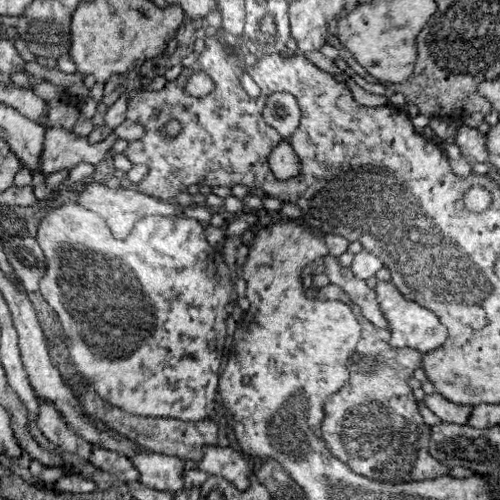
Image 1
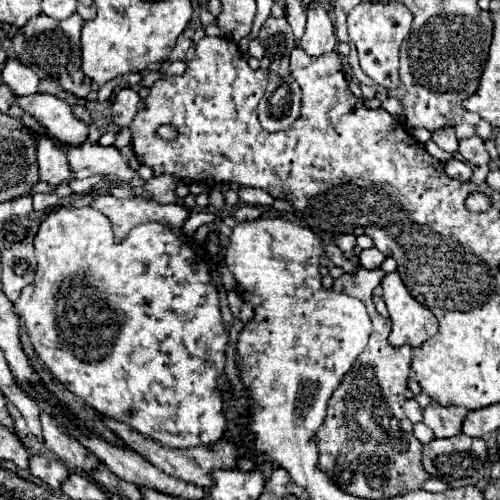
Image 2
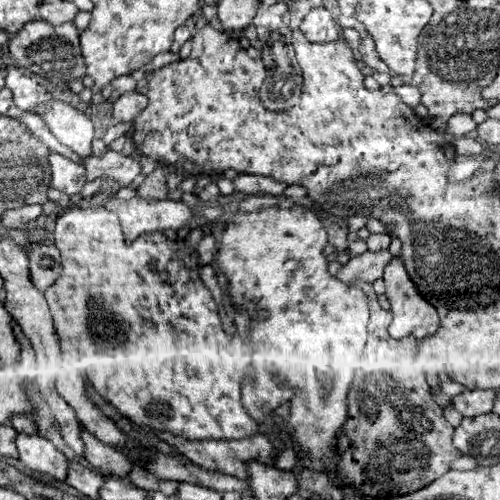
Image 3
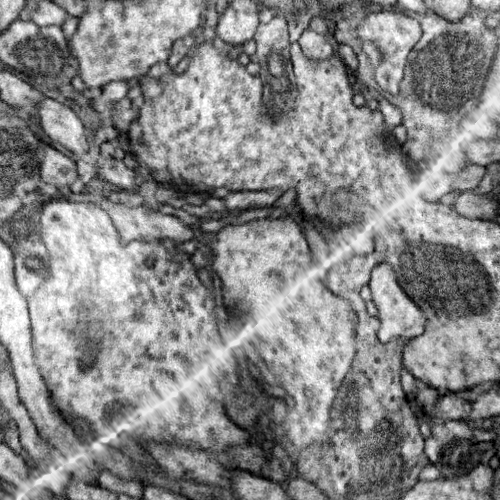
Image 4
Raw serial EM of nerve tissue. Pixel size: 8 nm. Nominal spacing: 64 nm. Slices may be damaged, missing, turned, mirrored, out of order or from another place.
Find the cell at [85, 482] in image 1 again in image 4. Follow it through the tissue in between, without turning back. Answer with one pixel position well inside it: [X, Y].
[91, 495]

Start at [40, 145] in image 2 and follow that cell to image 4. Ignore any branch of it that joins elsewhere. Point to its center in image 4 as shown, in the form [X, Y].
[59, 171]

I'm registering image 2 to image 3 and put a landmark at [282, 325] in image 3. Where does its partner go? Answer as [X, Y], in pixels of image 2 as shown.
[283, 330]

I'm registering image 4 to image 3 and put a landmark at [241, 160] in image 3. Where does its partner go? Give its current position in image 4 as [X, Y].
[235, 179]

